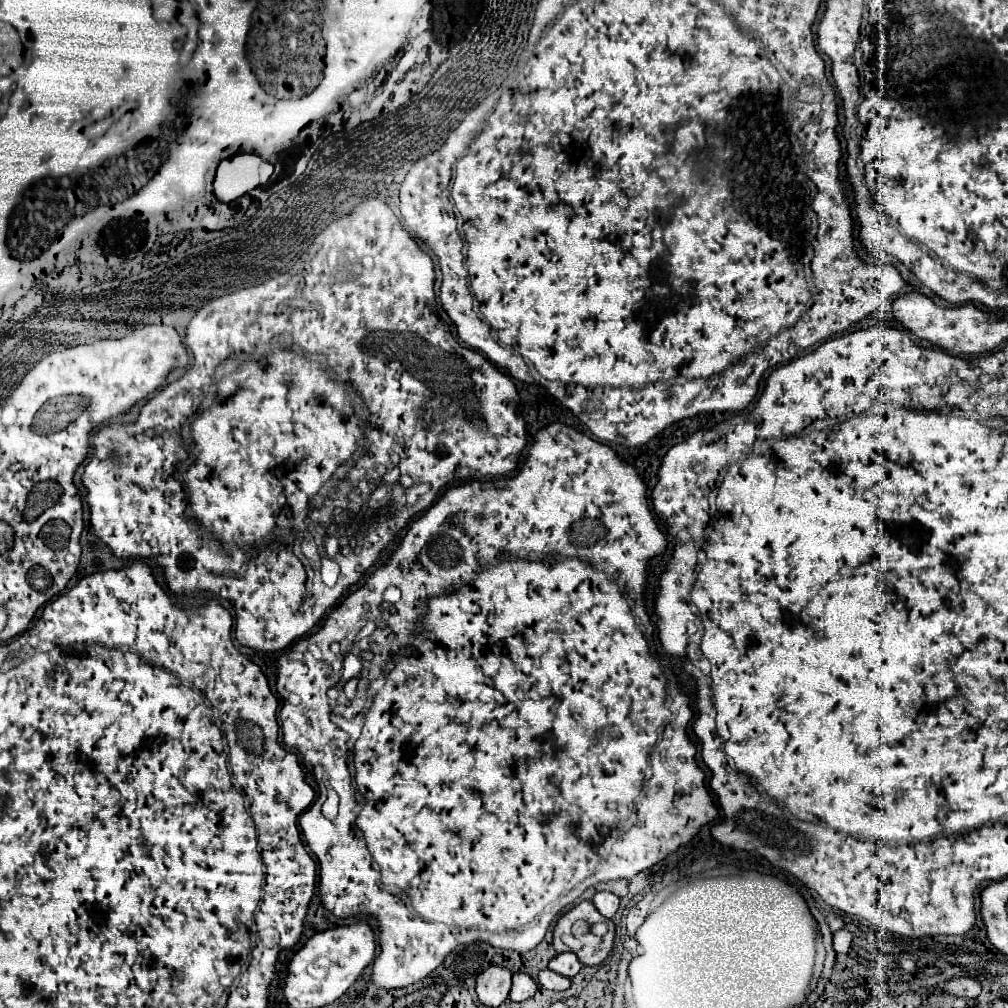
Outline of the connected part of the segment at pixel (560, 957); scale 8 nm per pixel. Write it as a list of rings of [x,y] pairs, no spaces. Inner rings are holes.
[[[561,952],[561,954],[557,954],[549,962],[549,968],[555,970],[557,974],[563,974],[567,978],[573,978],[583,968],[583,964],[581,964],[581,960],[573,952]]]

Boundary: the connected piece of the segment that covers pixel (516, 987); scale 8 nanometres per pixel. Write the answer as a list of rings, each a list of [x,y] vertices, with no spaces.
[[[513,974],[513,988],[509,992],[509,1000],[521,1002],[531,998],[537,992],[537,984],[529,974]]]

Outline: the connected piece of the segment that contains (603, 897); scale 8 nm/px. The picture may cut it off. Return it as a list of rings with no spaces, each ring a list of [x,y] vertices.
[[[597,892],[593,896],[593,904],[597,906],[597,910],[605,916],[605,918],[613,918],[617,908],[619,908],[619,896],[611,894],[611,892]]]

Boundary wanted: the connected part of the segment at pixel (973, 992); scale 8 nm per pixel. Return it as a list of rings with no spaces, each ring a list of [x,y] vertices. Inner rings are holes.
[[[963,975],[949,980],[943,986],[943,992],[953,994],[953,996],[963,996],[963,998],[977,998],[979,992],[981,992],[981,985],[977,978]]]

